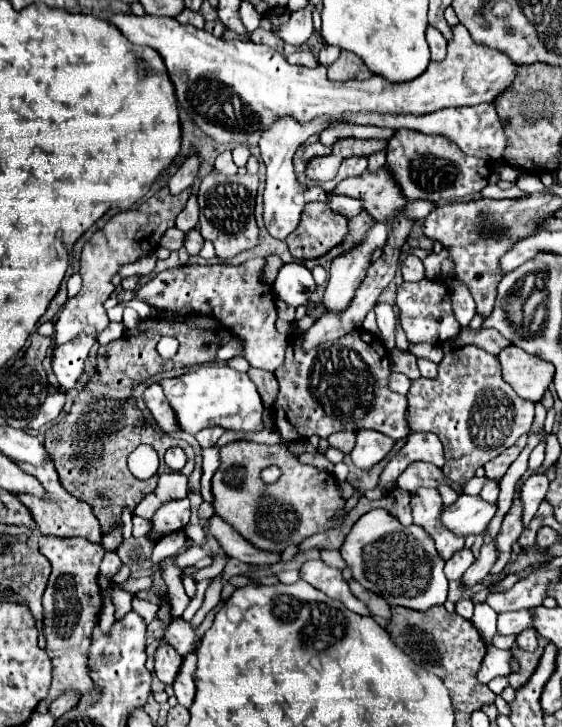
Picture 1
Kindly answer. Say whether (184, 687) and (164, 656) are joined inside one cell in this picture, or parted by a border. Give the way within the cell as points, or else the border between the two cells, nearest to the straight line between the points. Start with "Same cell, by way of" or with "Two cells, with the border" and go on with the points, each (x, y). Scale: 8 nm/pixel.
Two cells, with the border (173, 686), (174, 682), (176, 681), (177, 675), (179, 674), (183, 662), (183, 657)

